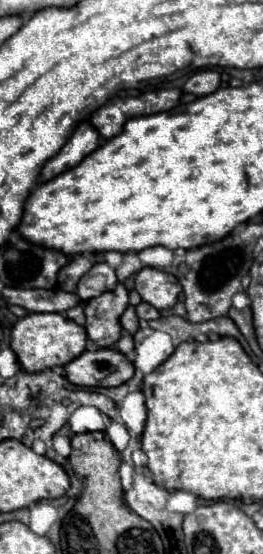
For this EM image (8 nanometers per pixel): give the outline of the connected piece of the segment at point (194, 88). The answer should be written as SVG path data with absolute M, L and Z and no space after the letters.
M202 70L196 72L194 76L188 78L188 82L184 84L184 92L190 92L194 96L206 96L210 92L214 92L220 84L220 76L216 70Z

